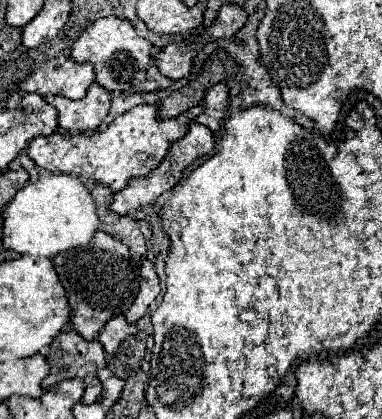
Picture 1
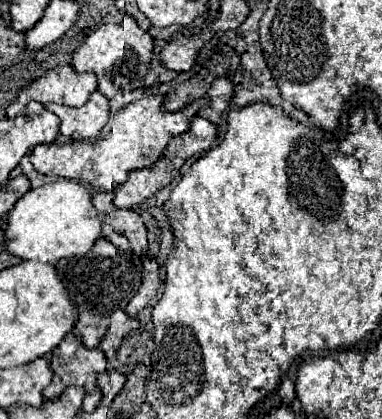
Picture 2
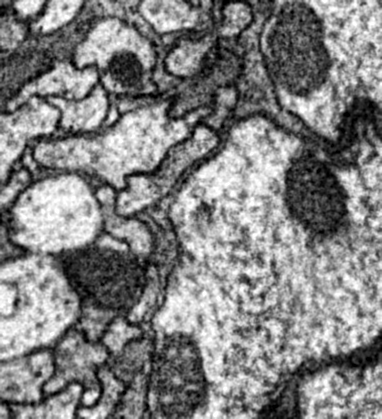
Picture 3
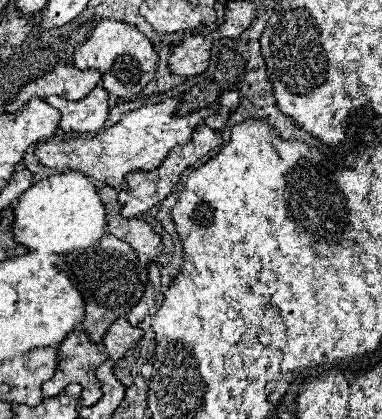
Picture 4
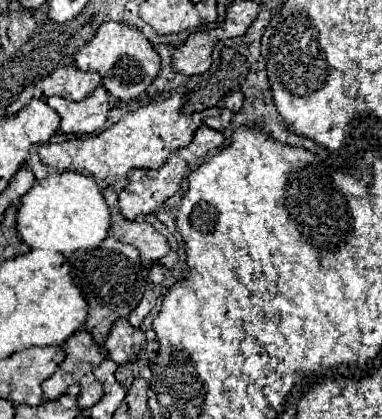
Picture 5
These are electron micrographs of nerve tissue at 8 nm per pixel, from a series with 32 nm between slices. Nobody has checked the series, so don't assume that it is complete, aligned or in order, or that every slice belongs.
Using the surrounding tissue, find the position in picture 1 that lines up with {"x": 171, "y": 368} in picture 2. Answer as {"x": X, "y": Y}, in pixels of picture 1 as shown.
{"x": 171, "y": 375}

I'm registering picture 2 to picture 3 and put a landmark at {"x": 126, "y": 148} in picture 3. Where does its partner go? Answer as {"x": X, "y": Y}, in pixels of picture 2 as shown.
{"x": 126, "y": 141}

